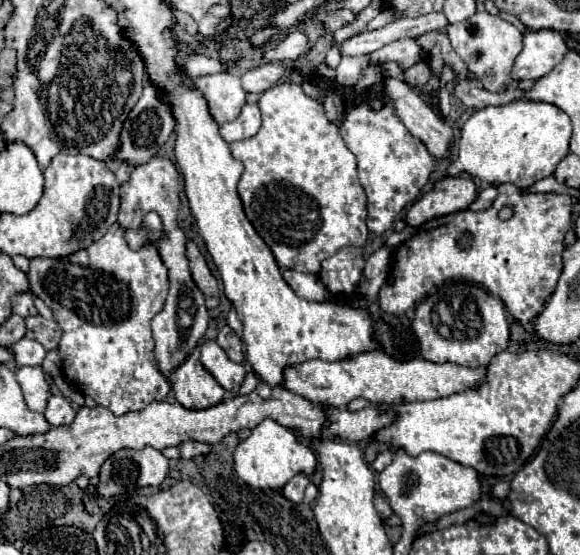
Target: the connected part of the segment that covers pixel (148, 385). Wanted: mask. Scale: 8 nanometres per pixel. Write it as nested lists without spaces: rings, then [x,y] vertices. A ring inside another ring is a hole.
[[[149,212],[143,218],[141,226],[149,230],[149,238],[139,250],[129,248],[123,226],[115,222],[107,230],[107,234],[95,244],[91,244],[89,248],[79,250],[65,258],[31,260],[31,266],[27,272],[31,292],[39,296],[53,310],[53,316],[63,330],[63,336],[59,342],[63,376],[71,384],[75,384],[85,396],[91,396],[99,406],[111,410],[117,416],[125,412],[143,410],[149,402],[165,400],[165,396],[171,390],[167,378],[157,370],[155,356],[153,356],[155,342],[151,334],[151,320],[163,308],[167,290],[169,290],[167,266],[163,264],[153,244],[165,236],[165,230],[157,212]]]

